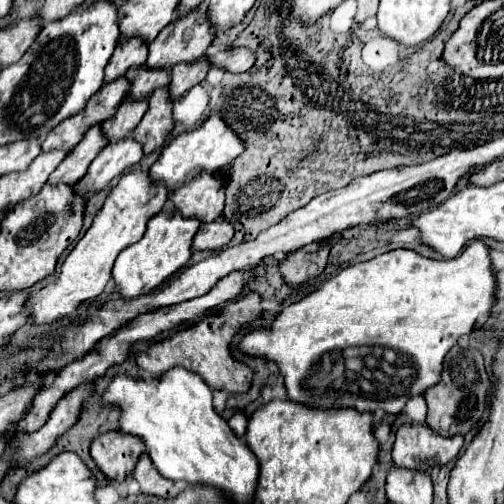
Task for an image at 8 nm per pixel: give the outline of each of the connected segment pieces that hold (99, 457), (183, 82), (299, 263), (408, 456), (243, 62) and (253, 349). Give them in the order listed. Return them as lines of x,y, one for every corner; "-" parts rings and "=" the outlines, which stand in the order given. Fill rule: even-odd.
119,430
107,432
95,438
91,444
91,456
101,468
101,472
115,482
123,482
129,472
133,472
135,462
145,452
143,440
127,436
=
199,58
195,64
179,64
169,70
171,82
169,82
169,96
171,100
179,100
185,92
189,92
193,86
201,84
205,80
205,74
209,72
209,62
205,58
=
315,242
307,244
295,252
291,252
289,258
279,262
281,278
289,286
299,286
305,284
311,278
317,278
325,264
327,264
329,248
319,248
=
405,424
397,430
393,444
393,462
399,468
429,472
435,466
445,466
463,446
463,436
439,436
427,426
=
229,48
215,56
207,56
211,66
217,66
225,72
243,72
249,70
255,62
255,56
247,48
=
473,240
451,260
425,258
415,250
391,250
369,262
341,270
319,290
285,308
273,324
247,332
239,348
245,354
263,356
279,364
289,400
301,404
325,400
325,406
317,408
357,408
359,412
375,412
381,408
389,414
399,414
411,396
411,376
401,384
393,384
393,378
385,372
365,368
353,374
353,392
349,392
345,382
339,384
337,380
329,380
329,376
323,380
317,376
315,384
315,364
325,352
349,346
387,346
413,358
417,364
413,394
423,394
439,382
445,356
457,340
475,332
477,322
493,314
495,292
495,270
489,248
481,240
-
307,388
315,400
309,400
311,392

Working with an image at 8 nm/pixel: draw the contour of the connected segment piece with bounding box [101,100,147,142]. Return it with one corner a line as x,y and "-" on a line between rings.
123,100
117,114
101,124
101,130
107,142
119,142
119,138
127,138
127,134
131,134
135,126
141,122
145,110
147,110
147,100
141,100
141,102

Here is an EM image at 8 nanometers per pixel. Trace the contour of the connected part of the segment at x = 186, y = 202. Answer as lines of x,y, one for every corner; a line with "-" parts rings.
201,174
193,182
181,186
171,194
173,206
185,218
199,218
199,222
213,222
223,212
223,178

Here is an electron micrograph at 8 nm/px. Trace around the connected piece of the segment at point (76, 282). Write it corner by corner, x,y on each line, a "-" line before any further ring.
131,170
123,174
119,184
107,196
103,208
95,216
91,228
65,258
61,272
55,276
55,280
27,298
25,302
25,310
29,310
27,324
31,326
53,324
73,314
85,300
97,298
111,278
111,268
115,258
145,234
145,224
163,208
167,200
169,200
167,190
163,186
153,184
147,172

